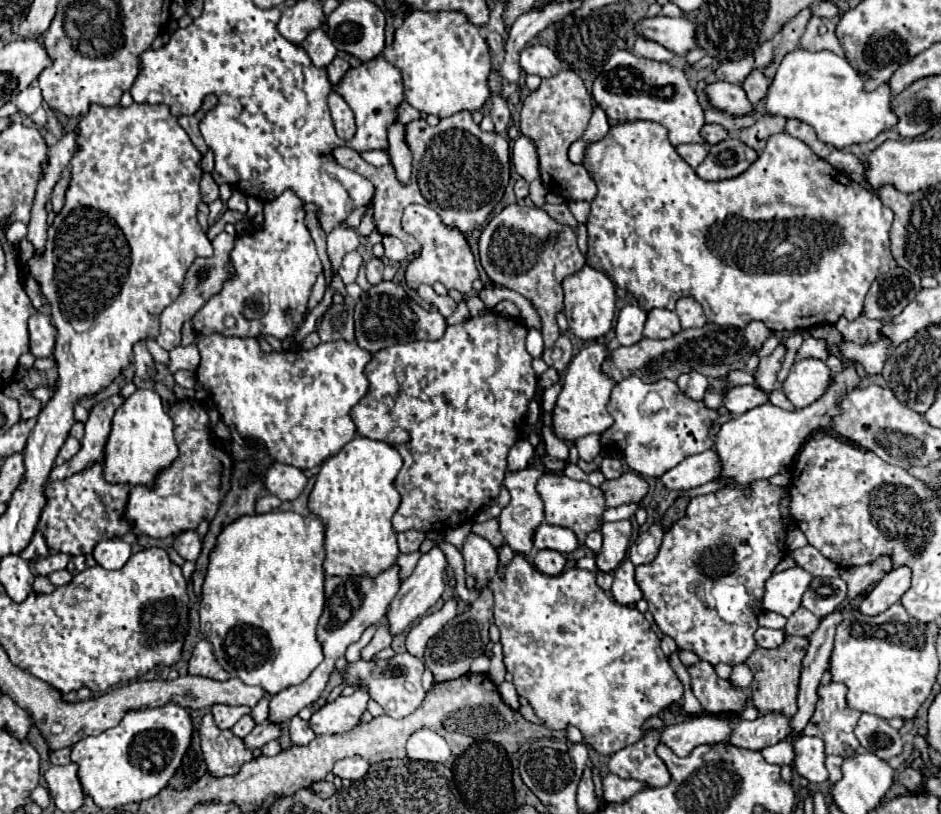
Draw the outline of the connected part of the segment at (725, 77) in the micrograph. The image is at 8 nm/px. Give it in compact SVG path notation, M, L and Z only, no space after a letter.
M743 56L741 60L727 60L719 64L719 68L715 70L715 76L721 82L741 84L751 70L753 70L753 56Z

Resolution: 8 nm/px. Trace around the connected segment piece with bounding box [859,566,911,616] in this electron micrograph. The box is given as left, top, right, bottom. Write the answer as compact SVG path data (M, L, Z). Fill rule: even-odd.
M899 566L873 586L873 590L861 602L859 610L867 616L877 616L885 612L891 604L899 602L909 588L911 588L911 568Z

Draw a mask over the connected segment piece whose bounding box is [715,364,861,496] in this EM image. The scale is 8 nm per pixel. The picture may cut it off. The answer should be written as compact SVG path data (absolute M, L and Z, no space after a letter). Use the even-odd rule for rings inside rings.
M851 364L851 366L843 368L841 374L833 374L833 384L825 392L825 396L807 408L785 412L767 402L763 406L757 406L757 408L745 412L739 418L731 418L729 422L725 422L721 426L721 430L717 432L717 440L715 440L715 454L717 454L719 466L721 466L719 478L729 480L727 488L733 486L733 488L741 490L743 496L751 496L753 482L767 480L767 478L779 474L783 468L787 468L795 460L799 448L803 446L803 440L807 440L811 436L811 432L829 426L831 416L835 416L835 412L839 412L837 402L841 400L841 394L857 388L859 382L861 380Z

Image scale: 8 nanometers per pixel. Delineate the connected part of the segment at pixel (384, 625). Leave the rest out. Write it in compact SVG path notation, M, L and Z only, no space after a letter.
M385 614L385 618L381 620L381 628L375 632L373 640L361 650L361 660L371 660L379 650L389 648L391 640L393 640L393 636L389 632L389 620L387 620L387 614Z

